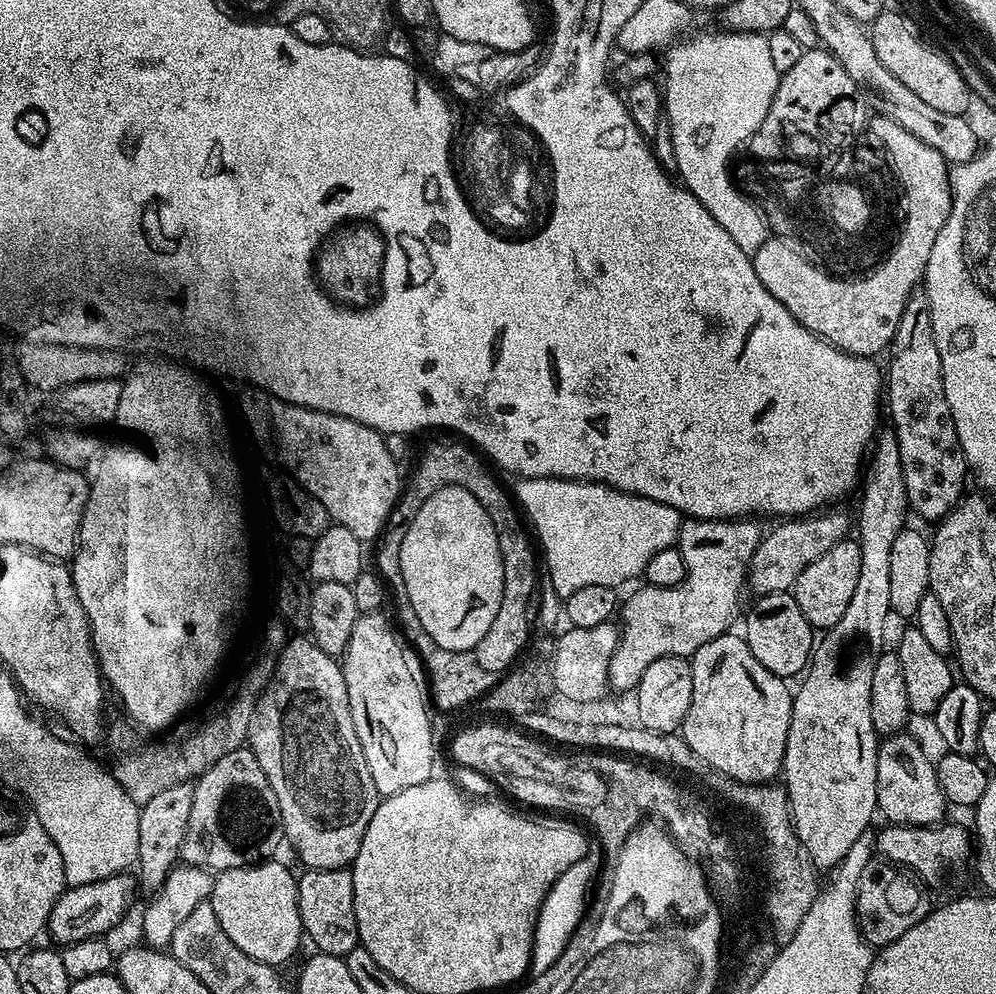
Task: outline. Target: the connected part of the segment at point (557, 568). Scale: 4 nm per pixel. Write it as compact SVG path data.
M520 478L515 483L515 499L530 524L532 519L543 563L548 563L546 576L562 598L582 586L621 586L639 577L658 550L671 548L680 539L680 512L645 496L619 492L591 480Z

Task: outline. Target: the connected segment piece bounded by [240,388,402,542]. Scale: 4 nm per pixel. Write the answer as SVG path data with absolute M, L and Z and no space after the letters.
M260 388L244 391L248 392L240 396L240 412L248 423L248 432L252 435L253 442L278 467L285 468L293 476L291 479L309 496L318 498L318 502L326 506L329 517L335 523L350 530L350 534L354 534L362 542L369 542L368 540L372 539L375 541L383 533L388 516L396 507L402 491L402 476L400 480L400 468L396 465L399 463L388 448L385 433L362 422L354 422L345 416L291 404Z

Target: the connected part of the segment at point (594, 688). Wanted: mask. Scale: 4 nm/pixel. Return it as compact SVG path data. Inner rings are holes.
M609 622L602 626L589 628L569 627L556 641L556 653L553 658L553 682L555 691L566 699L578 699L590 706L595 700L603 698L610 692L608 671L610 658L614 658L614 650L620 641L621 629Z

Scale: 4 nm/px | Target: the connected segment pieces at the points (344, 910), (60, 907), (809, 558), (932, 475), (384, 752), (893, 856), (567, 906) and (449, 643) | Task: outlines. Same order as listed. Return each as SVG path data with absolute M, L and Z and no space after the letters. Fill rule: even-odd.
M348 868L338 870L308 870L299 877L298 906L303 935L312 939L317 953L346 958L360 942L358 922L354 918L354 882Z
M127 872L112 876L108 880L65 889L51 911L47 933L62 946L107 935L106 932L116 927L125 916L135 888L138 888L137 879Z
M821 510L815 514L785 519L777 528L772 528L760 537L760 545L754 550L752 563L748 566L749 589L756 591L757 597L766 594L778 594L795 589L798 574L814 562L814 558L822 558L830 546L842 542L850 532L850 516L836 510Z
M923 290L913 292L902 310L898 330L894 330L892 343L886 349L886 412L892 415L891 431L896 433L898 454L902 454L902 478L906 478L908 507L924 520L939 522L965 495L964 479L969 479L970 469L964 460L962 446L958 442L958 430L954 430L954 418L950 414L950 402L946 402L946 390L942 382L942 358L938 358L938 346L934 342L932 311L928 308L928 294Z
M383 611L361 615L352 631L352 638L348 643L348 651L342 657L346 690L350 694L350 710L354 714L354 730L358 730L358 742L362 742L362 750L366 754L366 762L370 766L370 774L374 774L374 786L378 786L381 797L393 796L402 790L410 790L410 786L418 786L422 782L430 780L431 770L438 760L438 749L435 746L432 735L432 720L434 716L432 712L428 713L428 708L430 709L430 685L426 679L424 661L421 660L420 654L415 647L408 643L408 637L404 635L403 631L393 621L392 625L384 615Z
M941 822L923 828L909 824L888 824L874 836L874 848L879 859L915 874L921 881L936 880L951 868L960 868L974 856L974 840L960 824Z
M591 843L587 853L578 862L574 862L570 869L555 880L536 919L535 942L532 943L532 960L529 964L529 973L532 976L544 974L561 957L570 935L577 929L587 911L590 902L590 888L596 874L600 870L604 858L604 851L599 843Z
M461 484L446 486L422 506L418 506L418 514L414 514L414 522L406 530L406 538L402 538L402 578L399 583L404 587L406 603L414 606L414 614L422 622L422 630L442 646L442 650L455 652L472 652L486 638L486 630L494 622L498 614L498 606L502 602L504 589L504 559L500 553L500 536L496 532L490 514Z

